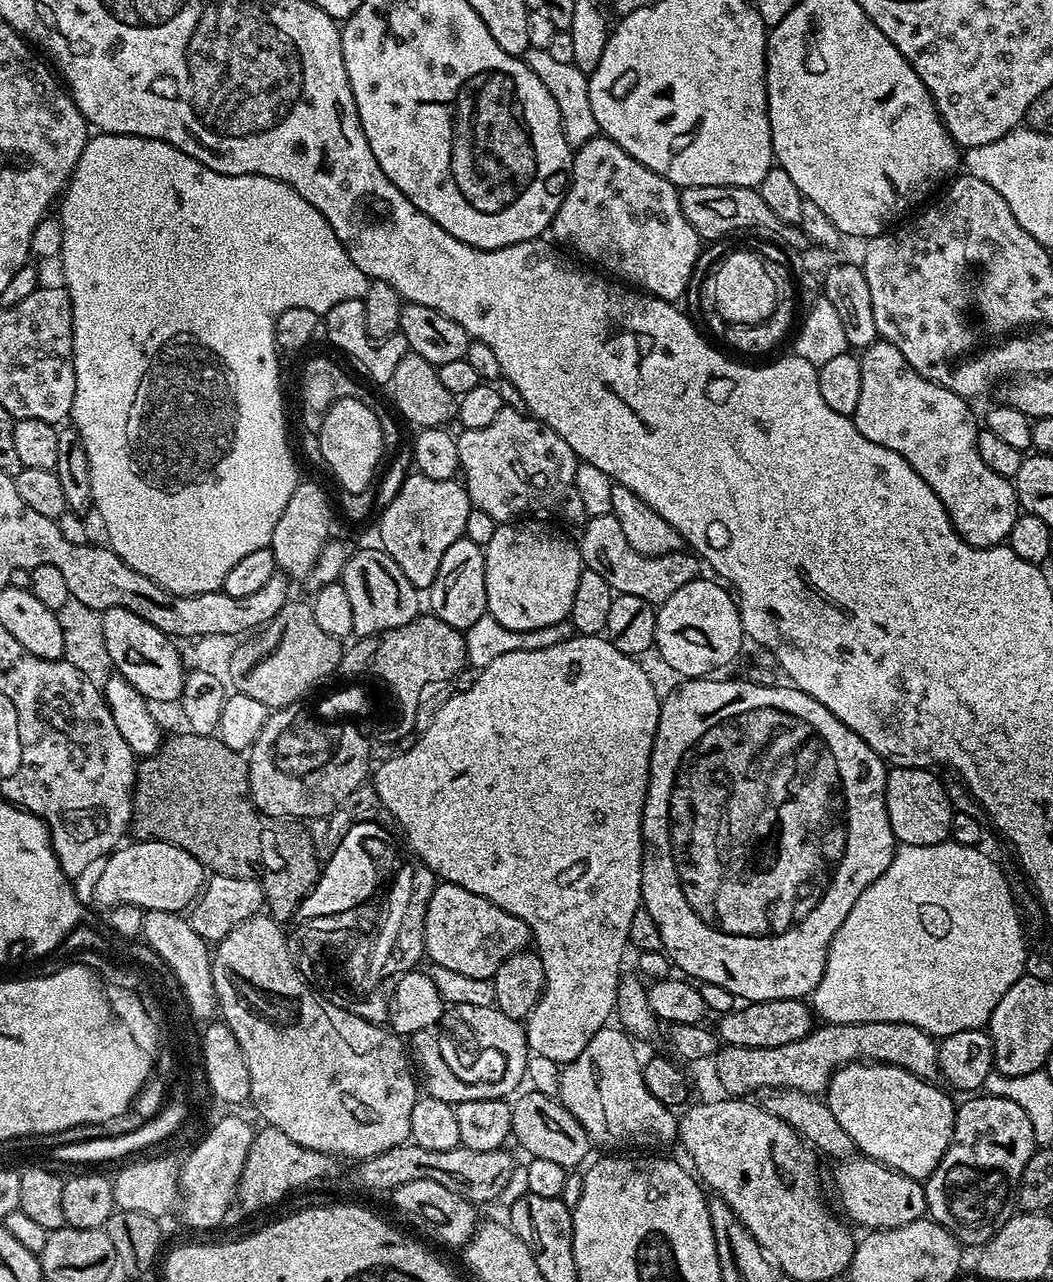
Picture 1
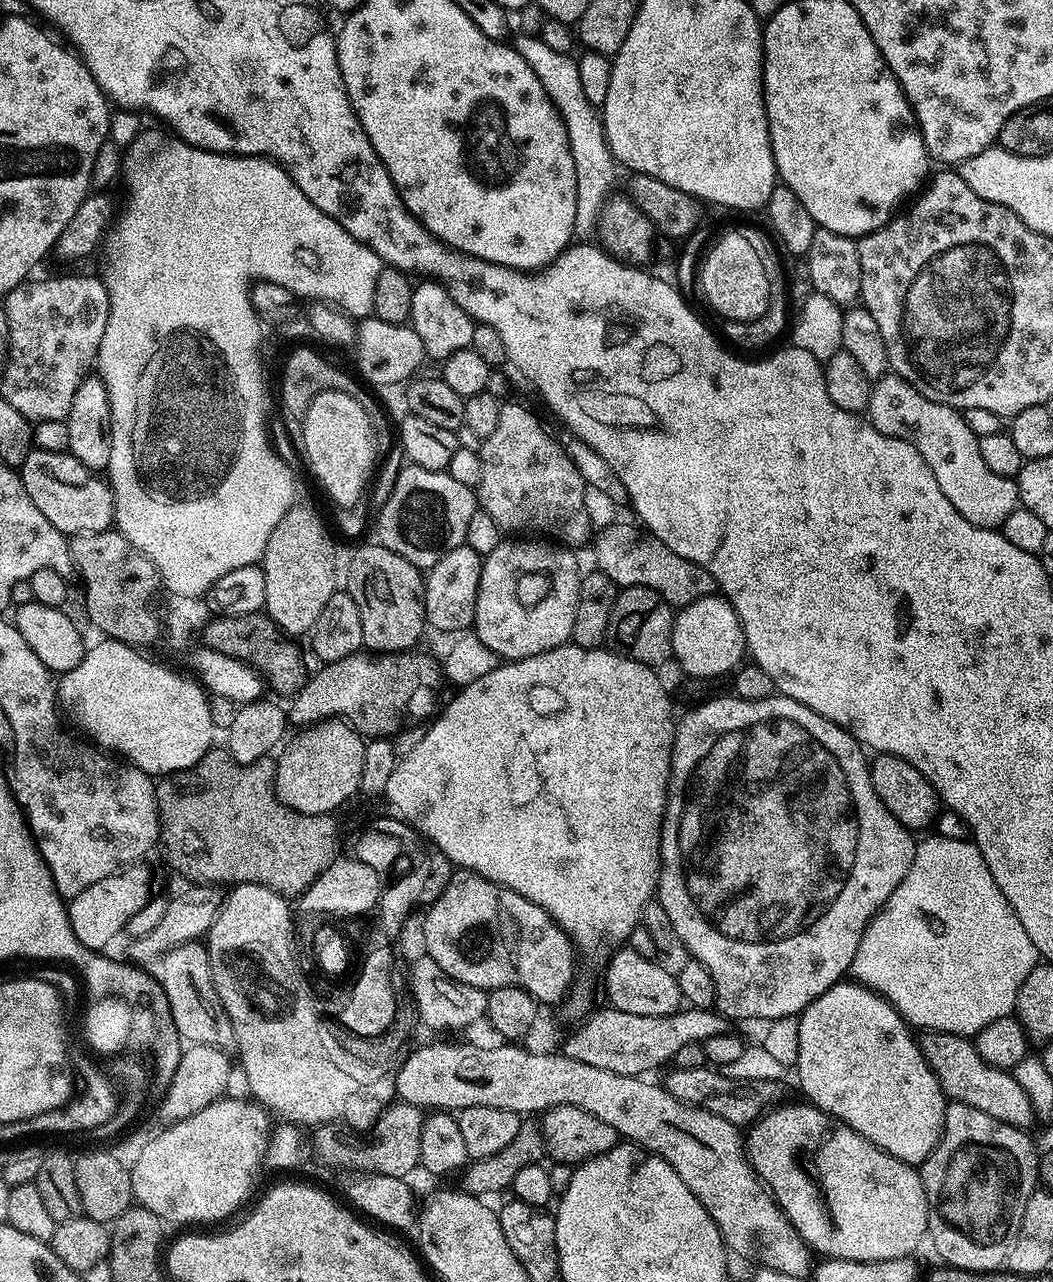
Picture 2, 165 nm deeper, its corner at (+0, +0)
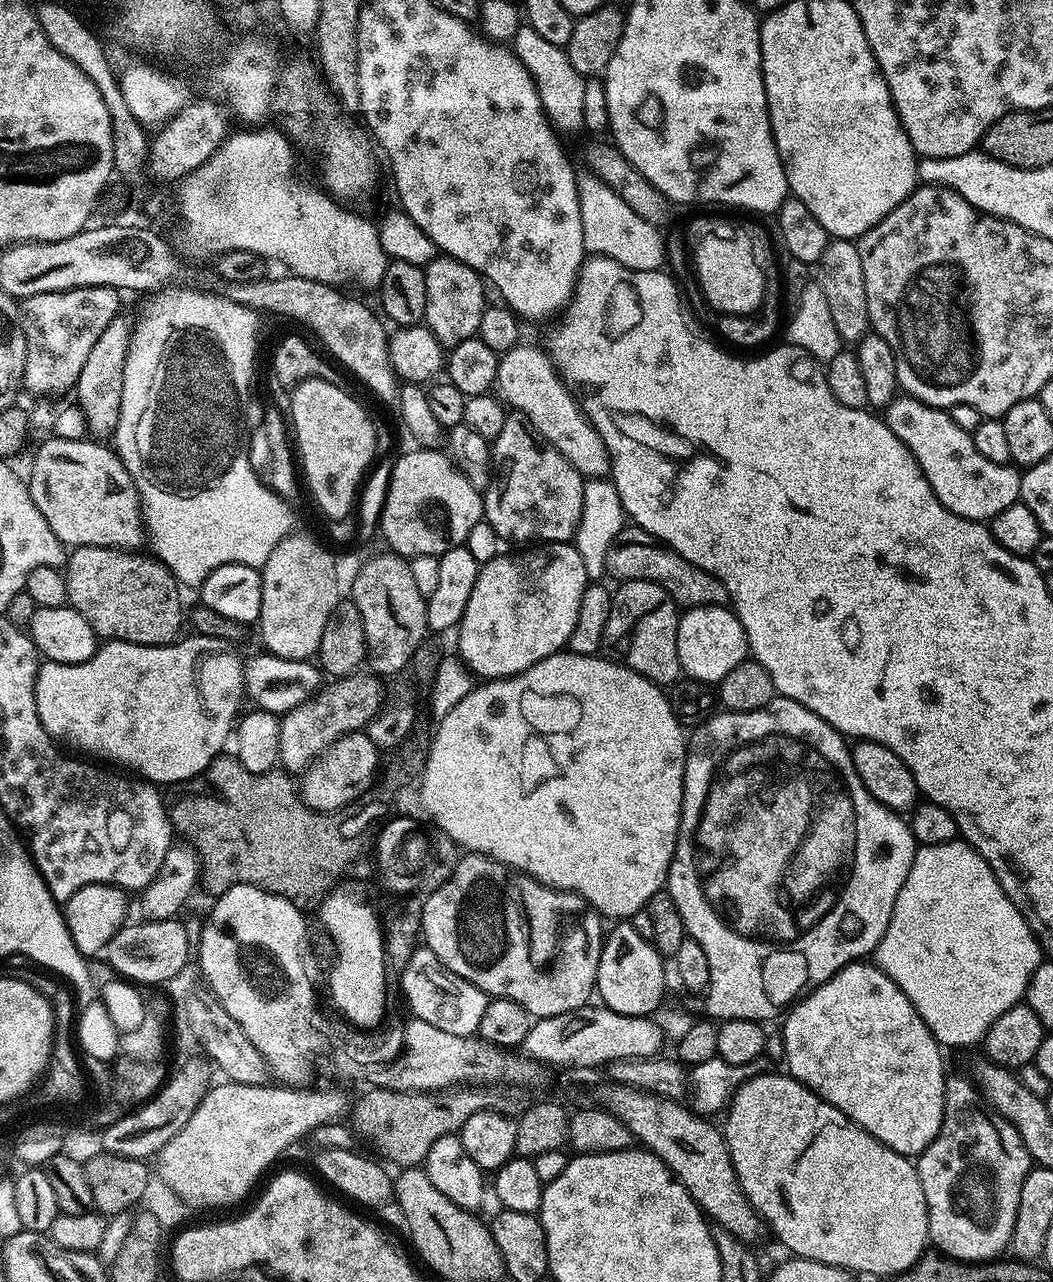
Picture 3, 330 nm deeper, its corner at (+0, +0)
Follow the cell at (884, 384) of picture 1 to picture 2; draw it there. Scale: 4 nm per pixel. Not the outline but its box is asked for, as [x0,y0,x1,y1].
[866,374,1020,530]

